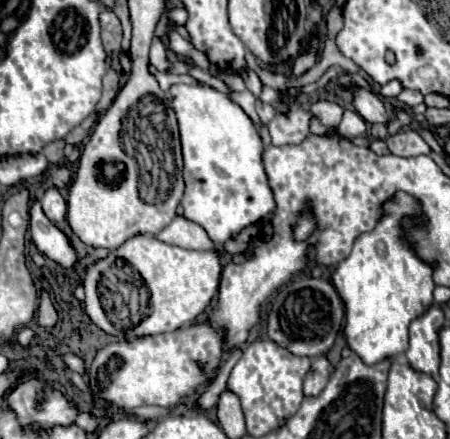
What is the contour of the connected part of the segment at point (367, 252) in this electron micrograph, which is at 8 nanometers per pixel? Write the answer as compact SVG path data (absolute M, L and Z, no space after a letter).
M397 192L395 200L383 204L385 214L375 230L355 240L351 254L337 266L331 280L345 304L345 340L347 346L367 366L395 358L409 348L409 324L433 306L433 266L421 262L405 242L399 226L401 218L421 216L419 200Z

